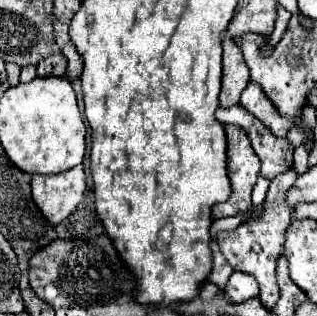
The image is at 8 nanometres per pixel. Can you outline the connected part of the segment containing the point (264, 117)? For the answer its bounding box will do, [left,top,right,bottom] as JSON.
[240,84,292,138]

